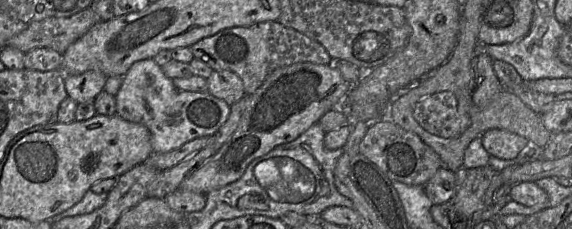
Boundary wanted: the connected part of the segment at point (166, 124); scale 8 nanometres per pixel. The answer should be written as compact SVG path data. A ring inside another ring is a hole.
M153 58L134 62L115 95L116 115L126 121L142 124L150 132L153 153L167 153L201 137L214 136L227 121L231 107L209 92L178 89Z

